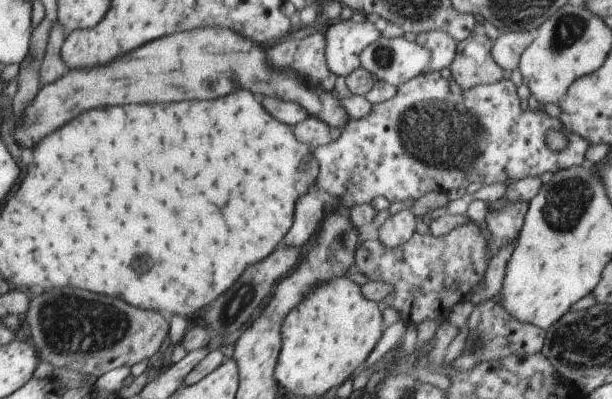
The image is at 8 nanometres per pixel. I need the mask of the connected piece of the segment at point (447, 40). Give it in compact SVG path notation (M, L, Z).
M442 29L421 33L415 42L431 51L431 61L427 67L429 73L440 73L444 68L449 67L458 44L448 34L442 33Z

